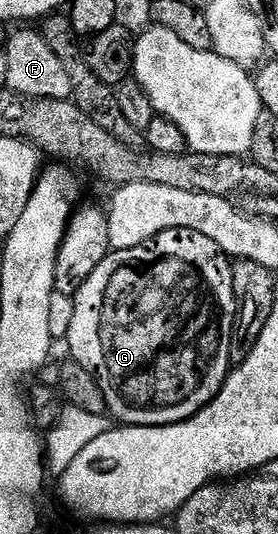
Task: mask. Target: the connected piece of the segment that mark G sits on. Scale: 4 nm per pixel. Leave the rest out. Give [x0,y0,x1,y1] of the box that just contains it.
[66,229,236,427]

